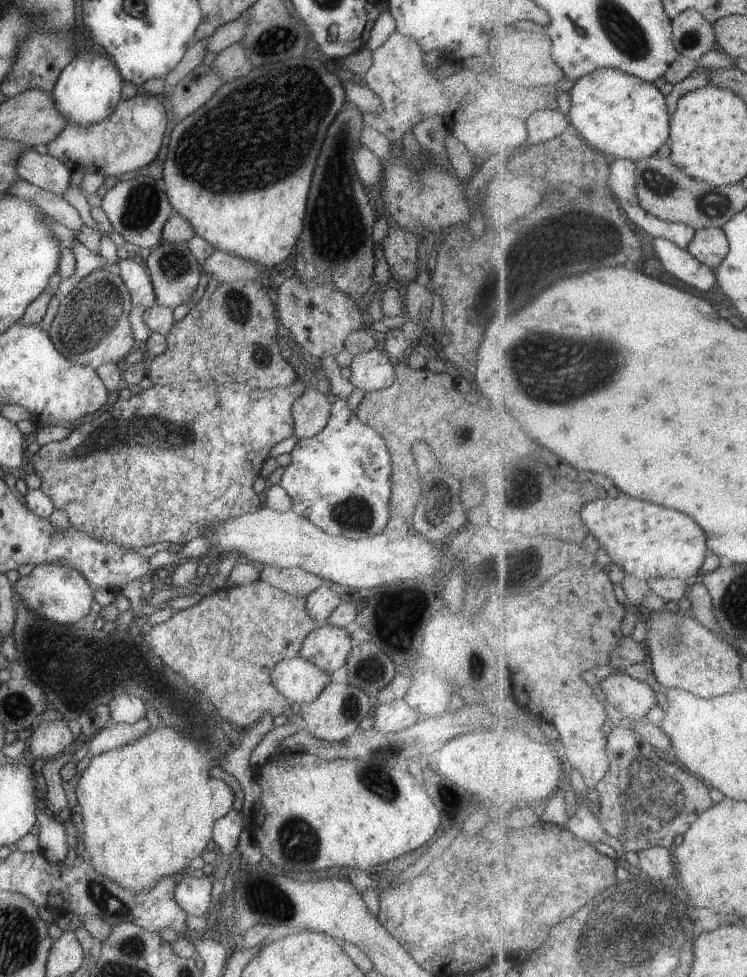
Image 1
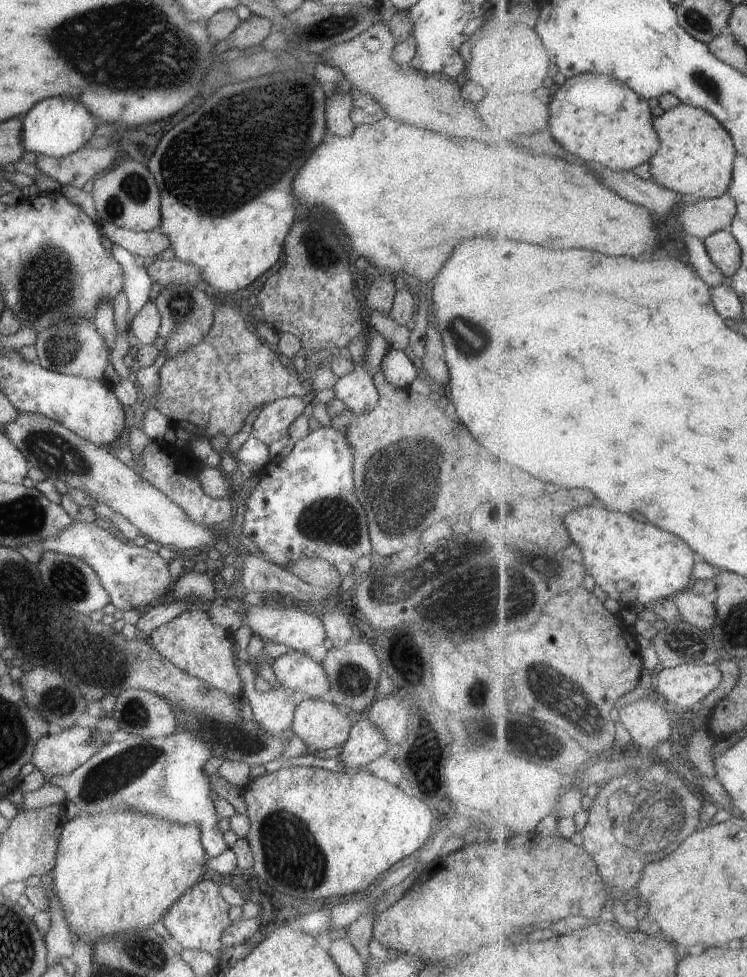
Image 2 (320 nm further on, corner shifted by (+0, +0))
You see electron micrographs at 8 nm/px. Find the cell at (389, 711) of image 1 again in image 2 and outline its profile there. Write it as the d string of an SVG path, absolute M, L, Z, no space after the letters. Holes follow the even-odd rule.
M363 715L357 716L350 727L347 742L336 754L337 762L345 768L361 768L361 764L377 758L388 747L384 736ZM349 760L357 764L347 764Z

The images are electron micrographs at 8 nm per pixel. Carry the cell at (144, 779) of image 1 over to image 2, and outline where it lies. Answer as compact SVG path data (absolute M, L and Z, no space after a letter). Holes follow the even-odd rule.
M116 811L108 815L87 816L81 813L77 818L63 823L58 845L54 854L54 865L50 870L52 876L52 890L60 906L64 910L64 919L67 923L69 932L78 939L84 940L85 944L92 947L99 939L112 937L118 933L127 931L145 931L154 922L157 922L167 912L167 909L185 892L192 884L201 879L203 864L206 861L203 845L200 841L200 832L195 826L180 825L170 823L161 819L156 819L151 815L141 815L133 811Z

